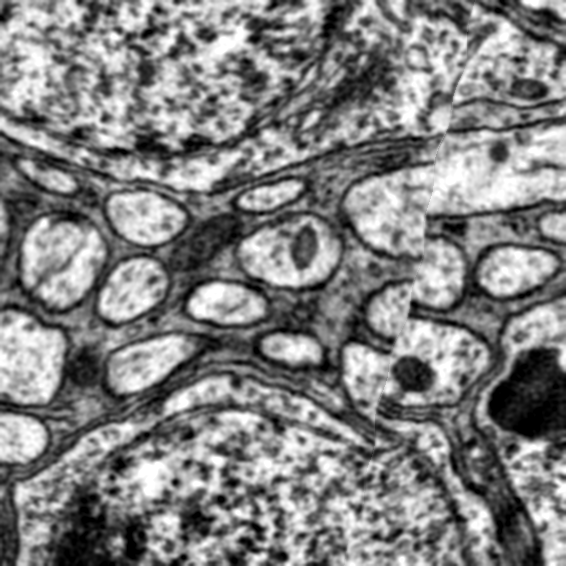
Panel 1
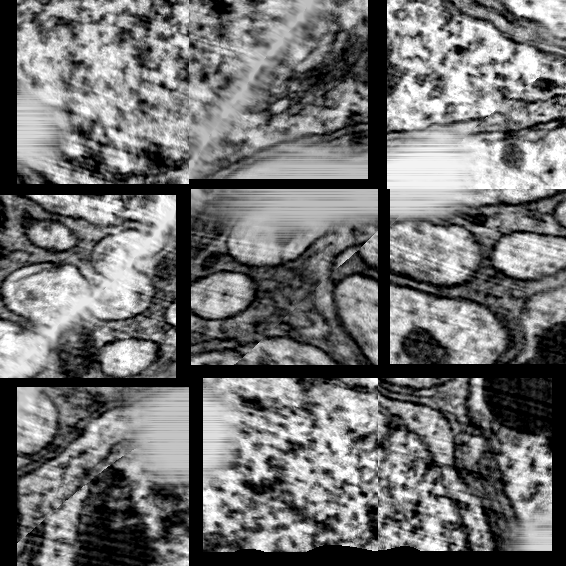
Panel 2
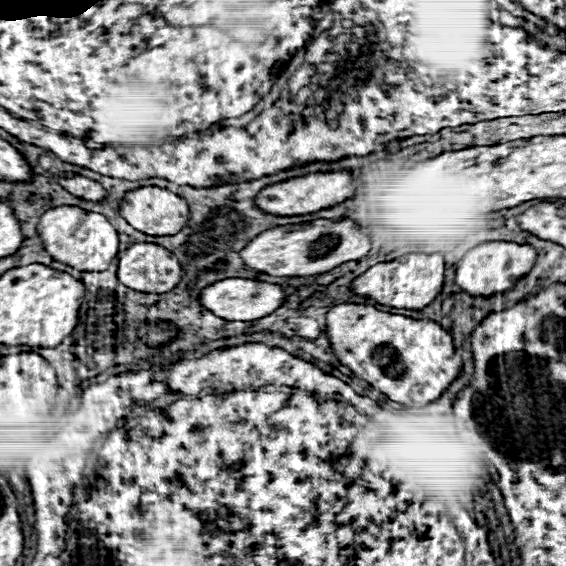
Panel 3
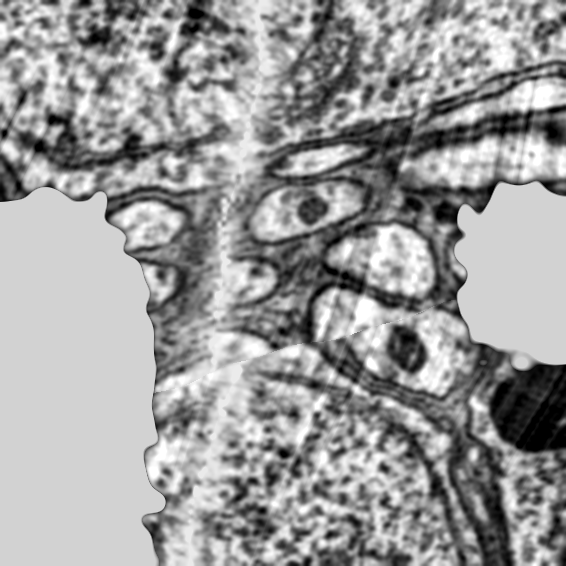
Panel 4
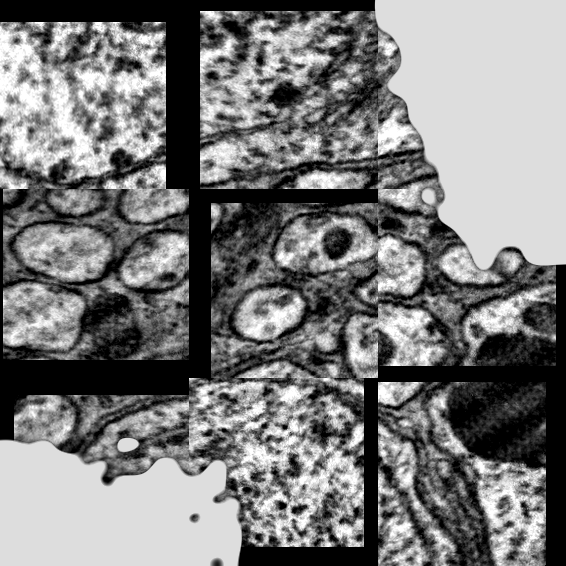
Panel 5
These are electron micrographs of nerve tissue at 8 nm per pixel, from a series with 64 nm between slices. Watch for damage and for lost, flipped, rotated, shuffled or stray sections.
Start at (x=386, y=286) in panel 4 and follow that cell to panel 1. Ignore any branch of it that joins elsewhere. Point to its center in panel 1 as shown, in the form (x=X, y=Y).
(x=440, y=274)

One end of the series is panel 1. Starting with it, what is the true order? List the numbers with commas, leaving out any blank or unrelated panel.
1, 2, 3, 5, 4

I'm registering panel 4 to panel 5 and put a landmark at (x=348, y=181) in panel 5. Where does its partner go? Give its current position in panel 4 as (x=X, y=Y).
(x=327, y=156)

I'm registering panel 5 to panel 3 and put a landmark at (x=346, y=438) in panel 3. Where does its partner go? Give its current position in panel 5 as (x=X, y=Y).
(x=322, y=417)

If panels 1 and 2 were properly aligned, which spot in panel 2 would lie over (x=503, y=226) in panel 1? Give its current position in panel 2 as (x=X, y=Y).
(x=524, y=218)

